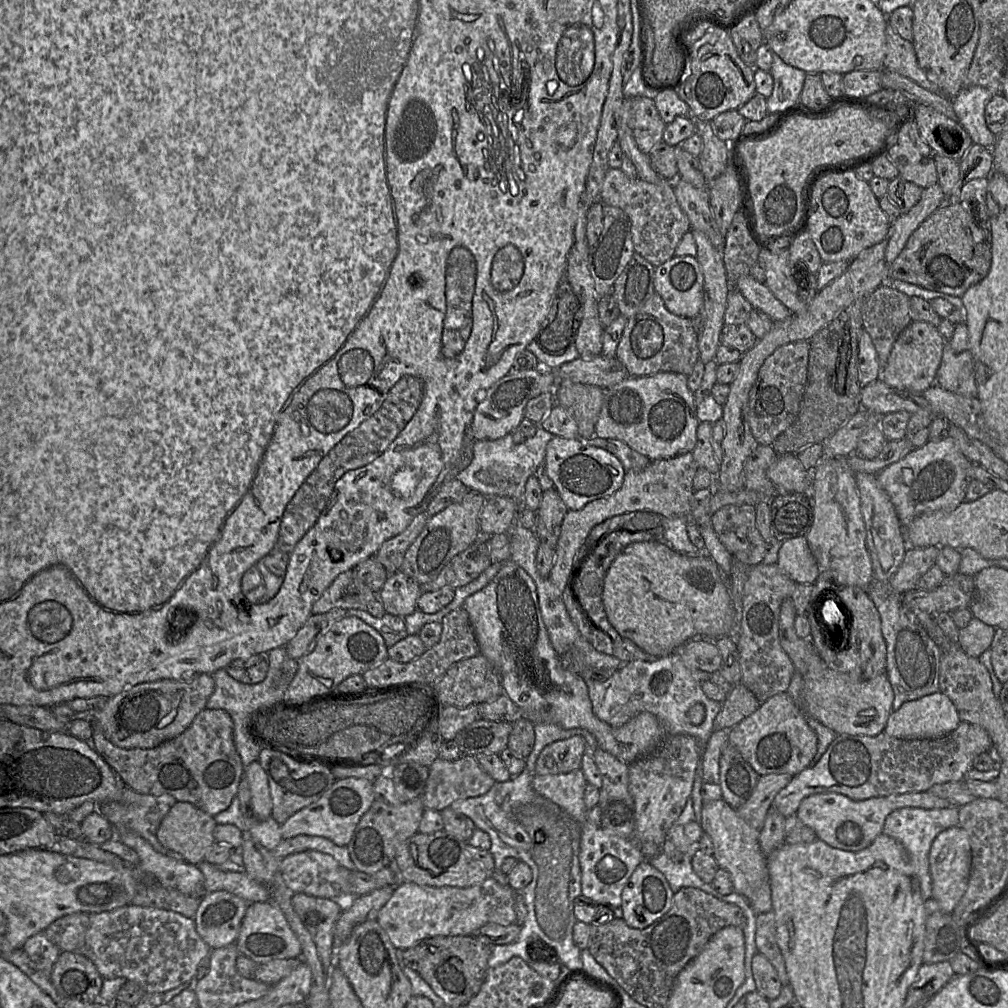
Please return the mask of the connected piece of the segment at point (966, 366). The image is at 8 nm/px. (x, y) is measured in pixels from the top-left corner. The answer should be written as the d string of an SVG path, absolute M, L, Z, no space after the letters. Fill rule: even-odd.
M946 341L935 384L946 391L977 397L978 390L971 352L967 349L957 353L951 348L949 341Z

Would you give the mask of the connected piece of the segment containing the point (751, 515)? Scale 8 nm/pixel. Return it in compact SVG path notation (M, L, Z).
M728 505L711 518L711 526L719 541L735 561L747 567L761 564L768 551L768 545L756 526L755 507Z

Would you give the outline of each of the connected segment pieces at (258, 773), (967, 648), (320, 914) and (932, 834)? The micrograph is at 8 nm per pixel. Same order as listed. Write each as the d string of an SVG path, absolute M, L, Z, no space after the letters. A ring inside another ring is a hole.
M253 761L244 770L248 782L253 814L260 820L271 817L273 803L267 775L258 761Z
M973 617L966 627L959 630L956 644L967 655L978 658L990 648L995 632L996 628Z
M303 893L290 895L290 903L310 933L330 987L334 970L333 935L341 908L333 899L317 898Z
M956 806L933 810L913 807L901 808L891 812L885 819L883 833L897 840L906 849L924 901L932 898L932 883L929 871L931 845L939 833L948 828L958 826L958 823L959 808Z

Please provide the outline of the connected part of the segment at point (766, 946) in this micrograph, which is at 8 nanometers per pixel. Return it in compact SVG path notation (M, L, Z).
M773 910L756 917L755 944L757 952L764 955L775 968L782 985L789 985L785 961L776 941L775 914Z

